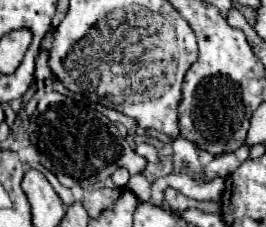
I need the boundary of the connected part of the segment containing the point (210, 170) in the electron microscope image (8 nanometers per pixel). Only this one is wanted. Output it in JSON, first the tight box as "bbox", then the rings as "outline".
{"bbox":[204,144,250,178],"outline":[[[244,144],[236,152],[212,158],[212,162],[204,166],[204,176],[224,176],[226,178],[242,164],[242,160],[248,160],[248,156],[250,156],[250,146]]]}

